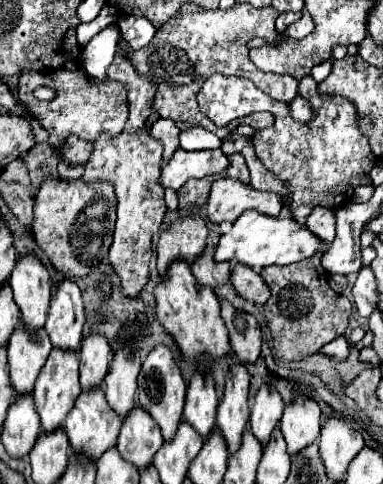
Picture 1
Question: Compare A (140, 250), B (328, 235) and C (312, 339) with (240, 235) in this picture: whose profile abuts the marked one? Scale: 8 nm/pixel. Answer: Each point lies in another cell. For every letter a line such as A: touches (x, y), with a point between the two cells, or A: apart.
A: apart
B: touches (314, 233)
C: touches (292, 263)

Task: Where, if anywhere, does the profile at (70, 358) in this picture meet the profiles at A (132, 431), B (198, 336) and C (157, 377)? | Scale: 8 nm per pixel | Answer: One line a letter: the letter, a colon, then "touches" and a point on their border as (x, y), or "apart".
A: apart
B: apart
C: apart

